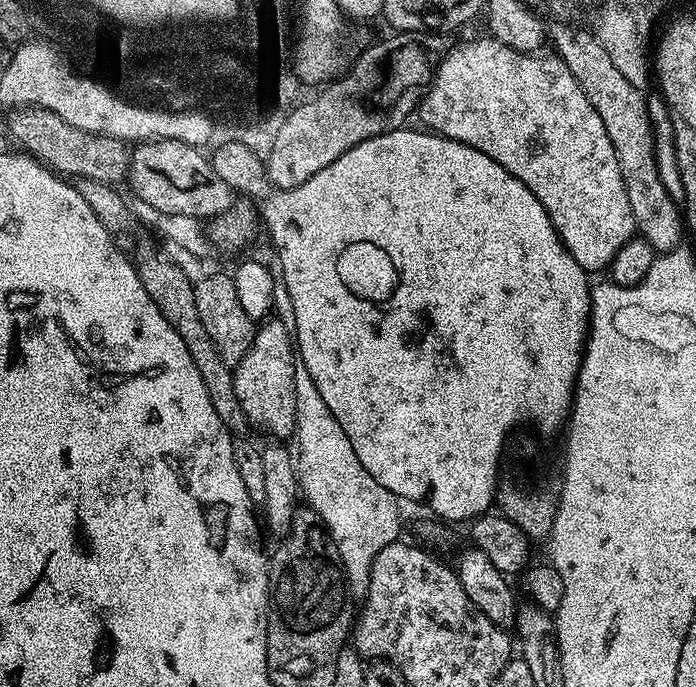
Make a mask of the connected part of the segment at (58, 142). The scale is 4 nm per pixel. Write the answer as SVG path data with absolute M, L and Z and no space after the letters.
M21 106L9 111L7 115L8 132L21 144L17 145L27 155L35 156L41 164L51 168L53 172L66 178L97 180L113 186L119 185L119 180L121 183L127 177L130 148L125 141L113 136L78 130L78 126L62 122L58 114L41 108Z

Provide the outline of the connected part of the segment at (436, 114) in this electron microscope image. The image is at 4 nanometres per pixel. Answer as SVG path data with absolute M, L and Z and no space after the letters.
M483 39L468 40L465 44L458 45L457 48L449 47L447 49L446 55L439 61L438 67L435 69L432 87L429 88L428 93L424 95L424 99L418 105L418 117L420 116L421 122L424 123L421 125L433 133L457 140L471 148L477 148L482 154L494 158L507 172L514 174L514 178L518 178L518 182L522 182L522 186L526 186L526 190L530 190L530 194L534 194L534 198L538 198L538 202L542 202L558 238L563 242L565 250L574 258L574 262L578 262L578 266L582 266L584 271L589 274L595 274L599 268L607 269L612 263L614 254L618 254L618 250L622 250L622 246L626 246L626 242L633 239L637 229L631 214L630 204L627 201L622 170L619 168L614 146L611 145L610 137L606 134L602 118L598 116L597 110L594 110L594 106L590 104L590 99L583 94L581 86L567 69L566 62L562 57L555 54L544 56L545 54L535 52L519 52L497 40Z

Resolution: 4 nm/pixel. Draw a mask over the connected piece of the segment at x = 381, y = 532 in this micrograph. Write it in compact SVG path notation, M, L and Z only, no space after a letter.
M297 363L294 366L294 410L296 411L296 431L294 441L294 463L299 491L306 499L307 507L312 508L320 518L329 539L337 548L338 558L344 566L348 591L353 597L362 598L368 593L370 586L370 570L378 550L397 543L400 536L400 508L398 498L386 486L378 486L370 474L366 474L366 466L358 462L358 454L354 454L354 446L350 446L350 438L346 438L346 430L338 426L338 418L330 414L330 406L318 394L318 386L314 386L314 378L310 378L310 370Z

